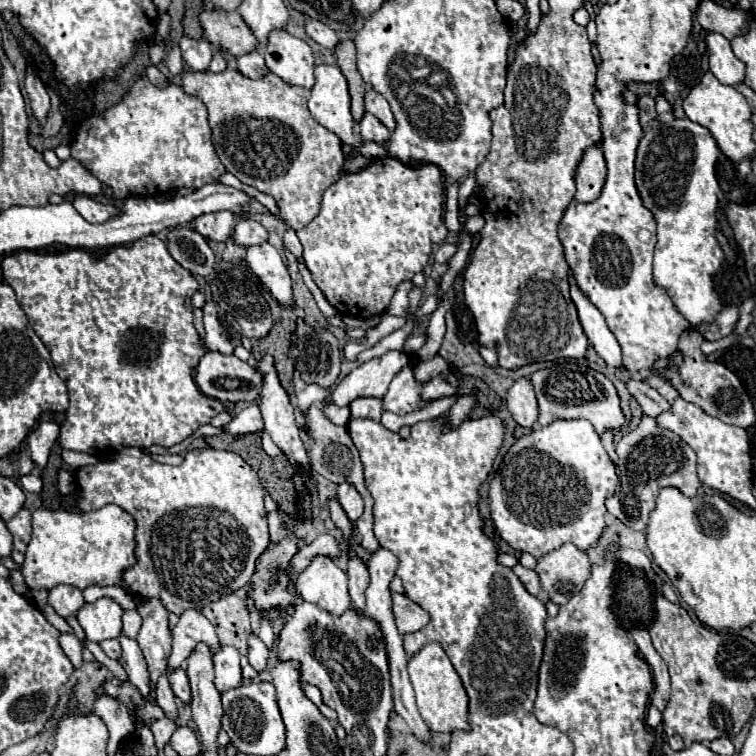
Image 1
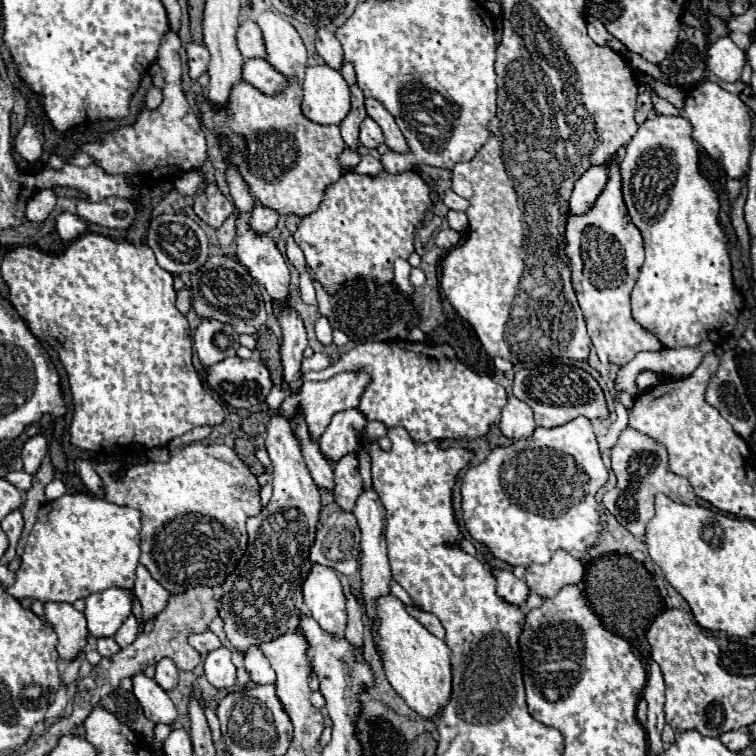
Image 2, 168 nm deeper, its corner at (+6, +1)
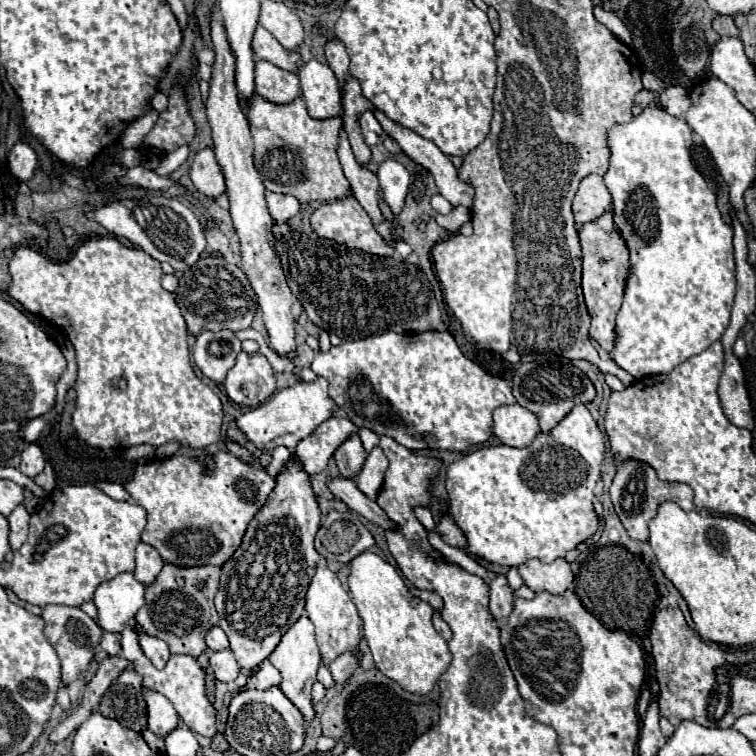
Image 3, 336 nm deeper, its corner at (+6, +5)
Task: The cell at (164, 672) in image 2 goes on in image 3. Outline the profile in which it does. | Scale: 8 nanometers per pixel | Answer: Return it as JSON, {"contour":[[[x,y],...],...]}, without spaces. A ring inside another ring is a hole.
{"contour":[[[130,620],[130,628],[138,634],[138,644],[142,648],[142,652],[150,658],[152,664],[156,664],[156,668],[164,668],[164,664],[168,662],[168,656],[170,656],[170,650],[168,650],[168,644],[156,636],[150,636],[146,632],[140,632],[136,622]]]}

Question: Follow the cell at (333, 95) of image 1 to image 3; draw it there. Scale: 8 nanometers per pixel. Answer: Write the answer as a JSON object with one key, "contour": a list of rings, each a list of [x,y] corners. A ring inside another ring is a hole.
{"contour":[[[310,60],[298,70],[298,78],[304,90],[308,114],[312,118],[324,120],[330,116],[340,116],[342,96],[336,84],[336,76],[328,68],[328,64]]]}

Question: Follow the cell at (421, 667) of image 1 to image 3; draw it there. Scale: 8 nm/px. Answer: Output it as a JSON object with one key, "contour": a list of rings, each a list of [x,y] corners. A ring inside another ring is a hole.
{"contour":[[[360,552],[350,560],[348,590],[364,622],[364,638],[378,670],[414,694],[428,694],[450,664],[446,640],[434,630],[434,608],[414,596],[398,568],[374,552]]]}

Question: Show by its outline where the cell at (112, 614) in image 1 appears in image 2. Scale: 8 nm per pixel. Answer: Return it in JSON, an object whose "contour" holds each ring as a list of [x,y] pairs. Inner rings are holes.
{"contour":[[[110,588],[88,596],[84,610],[84,616],[88,620],[88,634],[94,638],[114,636],[130,612],[132,598],[128,590]]]}

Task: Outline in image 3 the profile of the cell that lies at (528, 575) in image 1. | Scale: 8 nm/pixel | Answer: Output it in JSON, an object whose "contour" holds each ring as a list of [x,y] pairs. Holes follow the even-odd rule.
{"contour":[[[496,576],[490,584],[490,604],[488,610],[496,622],[504,622],[512,612],[514,594],[504,576]]]}

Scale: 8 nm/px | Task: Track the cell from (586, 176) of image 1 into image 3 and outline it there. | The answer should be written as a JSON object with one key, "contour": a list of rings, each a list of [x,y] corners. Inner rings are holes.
{"contour":[[[598,174],[586,176],[580,182],[578,192],[572,200],[576,226],[582,226],[586,222],[594,222],[604,212],[608,212],[610,206],[612,206],[612,196],[610,196],[602,176],[598,176]]]}

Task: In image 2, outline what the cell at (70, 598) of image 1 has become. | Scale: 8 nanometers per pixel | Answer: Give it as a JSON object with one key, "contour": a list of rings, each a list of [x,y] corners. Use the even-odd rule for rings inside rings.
{"contour":[[[46,602],[44,610],[44,616],[58,634],[56,650],[60,660],[72,660],[84,648],[88,638],[84,614],[66,602]]]}

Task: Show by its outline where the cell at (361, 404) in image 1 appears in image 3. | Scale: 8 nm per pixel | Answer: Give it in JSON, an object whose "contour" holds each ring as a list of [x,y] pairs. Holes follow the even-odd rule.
{"contour":[[[332,416],[322,422],[308,438],[296,444],[292,458],[302,464],[306,474],[320,474],[328,466],[334,450],[356,430],[358,428],[346,416]]]}

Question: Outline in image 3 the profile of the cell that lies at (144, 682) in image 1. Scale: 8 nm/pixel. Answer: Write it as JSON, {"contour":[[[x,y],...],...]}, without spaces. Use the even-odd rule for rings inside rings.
{"contour":[[[144,690],[144,698],[148,704],[148,730],[160,738],[166,738],[178,726],[176,710],[166,696],[160,696],[160,692]]]}

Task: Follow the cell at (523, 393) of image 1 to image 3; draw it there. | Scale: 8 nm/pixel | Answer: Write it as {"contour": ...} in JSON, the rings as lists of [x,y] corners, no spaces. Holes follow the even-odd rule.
{"contour":[[[520,404],[498,406],[492,414],[492,422],[494,434],[500,438],[500,442],[514,448],[530,446],[530,442],[540,432],[538,418]]]}

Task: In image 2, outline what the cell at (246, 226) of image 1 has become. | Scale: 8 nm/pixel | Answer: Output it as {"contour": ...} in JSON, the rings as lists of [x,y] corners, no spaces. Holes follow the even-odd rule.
{"contour":[[[256,206],[250,214],[250,228],[258,234],[268,234],[276,222],[278,222],[280,216],[276,216],[276,212],[272,212],[270,208],[264,208],[264,206]]]}

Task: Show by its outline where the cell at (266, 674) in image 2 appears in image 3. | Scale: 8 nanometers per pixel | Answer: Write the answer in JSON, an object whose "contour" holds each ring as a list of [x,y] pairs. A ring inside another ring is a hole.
{"contour":[[[264,660],[264,664],[260,664],[260,668],[250,676],[250,682],[258,690],[268,690],[280,684],[280,672],[270,664],[270,660]]]}

